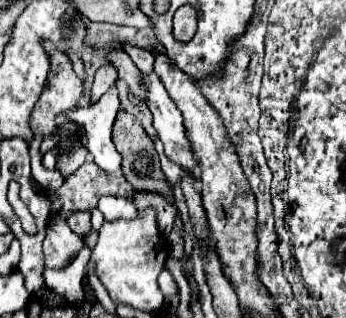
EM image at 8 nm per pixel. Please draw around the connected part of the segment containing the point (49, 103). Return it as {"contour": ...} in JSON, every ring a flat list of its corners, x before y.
{"contour":[[45,42,43,44,47,54,49,54,49,62,51,62,51,70,49,70,49,76,47,76,47,84,33,108,33,114,31,114,31,130,35,134,43,134,43,136,49,136,49,134,58,133,61,137,60,147,64,148,66,143,66,124,61,128,56,127,55,116,59,112,65,112,65,110,75,110,77,106,77,100,81,98,81,92,83,92,83,86,81,86,81,80,77,78,77,74,73,72,73,66,71,66,71,60,59,52,51,42]]}

